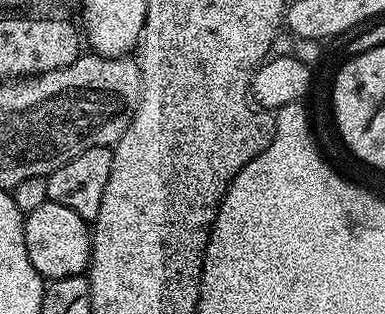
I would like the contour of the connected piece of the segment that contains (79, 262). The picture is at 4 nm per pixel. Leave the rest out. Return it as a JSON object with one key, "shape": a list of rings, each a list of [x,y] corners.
{"shape":[[[51,201],[38,205],[38,209],[30,212],[24,220],[24,236],[30,265],[34,265],[45,281],[85,274],[91,264],[92,232],[89,220],[74,213],[74,209],[66,209],[66,205]]]}

